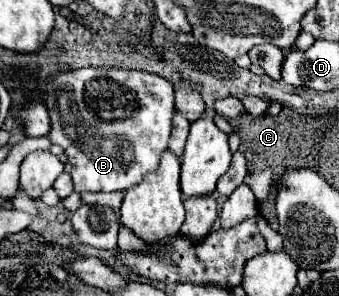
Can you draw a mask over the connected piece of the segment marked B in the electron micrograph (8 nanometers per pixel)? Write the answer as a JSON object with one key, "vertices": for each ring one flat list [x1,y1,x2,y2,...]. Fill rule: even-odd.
{"vertices":[[87,67,87,69,75,69,75,71,69,71,69,73,57,75,49,83,49,89,45,93,45,105,47,105,49,115,51,115,49,139,65,149,65,155,69,157,69,163,73,165,73,169,71,169,73,185,75,185,75,191,79,191,79,193,83,193,83,191,127,191,129,187,139,183,145,173,149,173,149,171,153,171,157,167,159,155,167,147,167,141,169,141,171,115,175,111,173,87,171,87,171,83,167,79,163,79,159,75,153,75,153,73,145,73,145,71,123,71,123,69,105,69,105,67]]}

